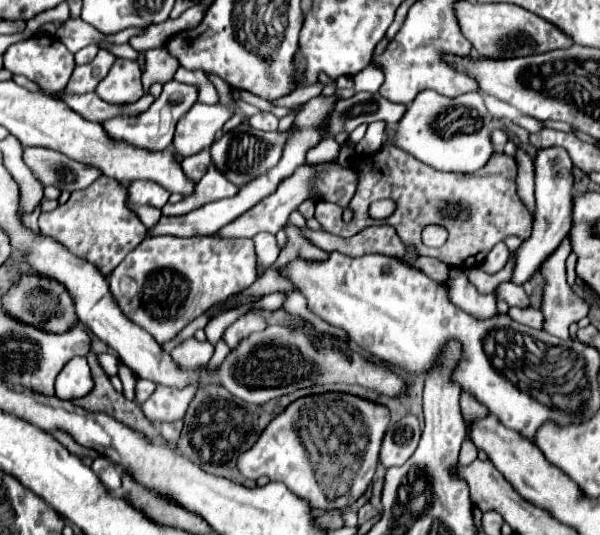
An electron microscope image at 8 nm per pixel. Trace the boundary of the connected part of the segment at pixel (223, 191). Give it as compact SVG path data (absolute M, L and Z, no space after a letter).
M211 163L207 173L203 175L203 179L197 183L195 193L191 197L185 197L183 201L179 201L175 205L167 203L161 211L163 211L163 215L185 215L193 209L203 207L205 203L233 197L237 191L239 191L239 187L235 187L231 181L227 181L227 177L223 177L223 173L219 173L219 169Z

